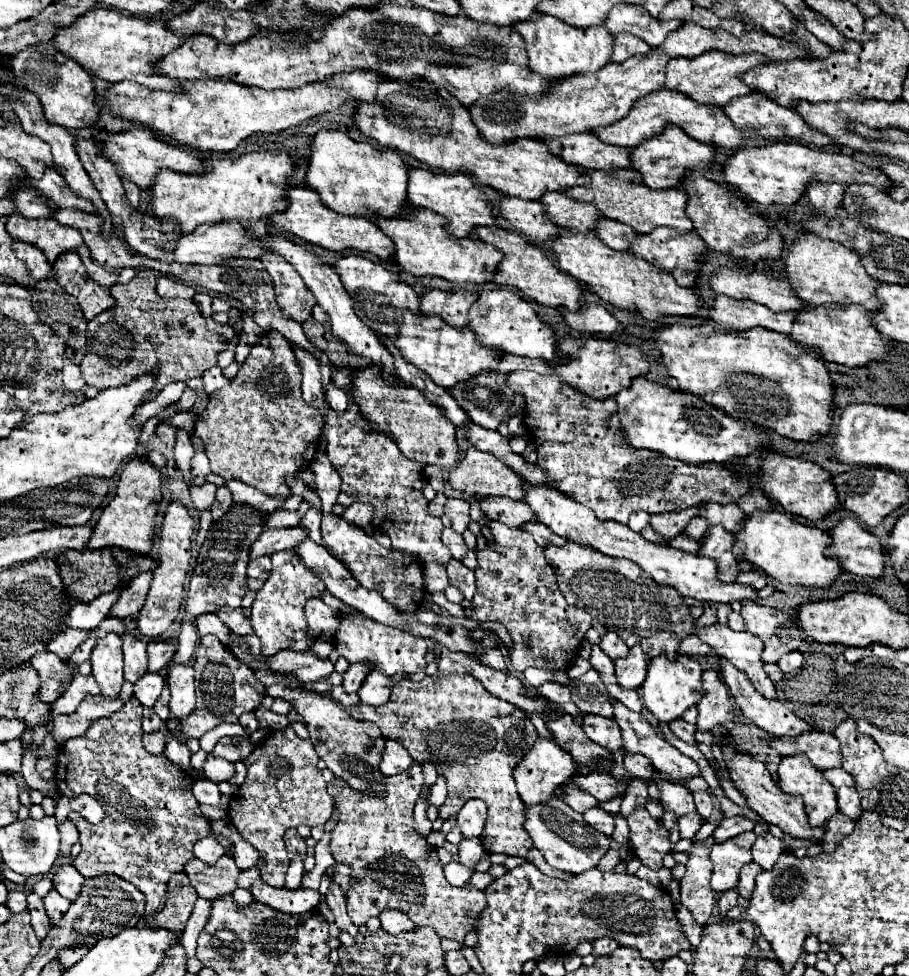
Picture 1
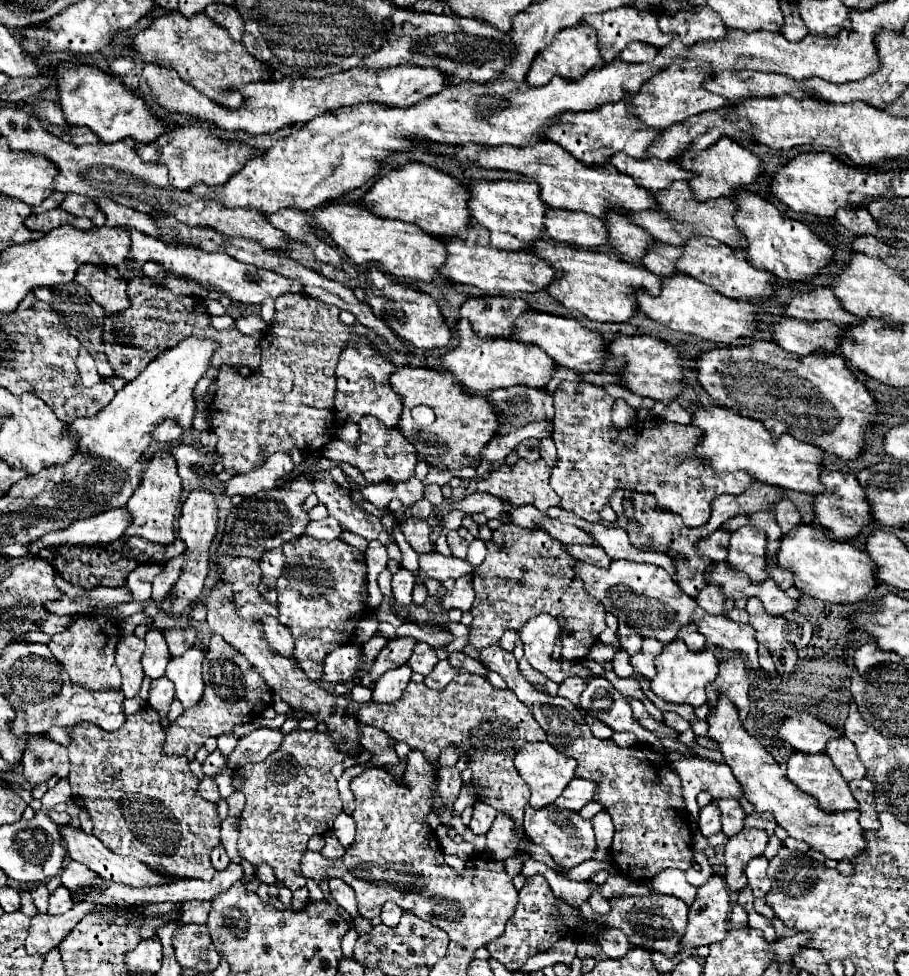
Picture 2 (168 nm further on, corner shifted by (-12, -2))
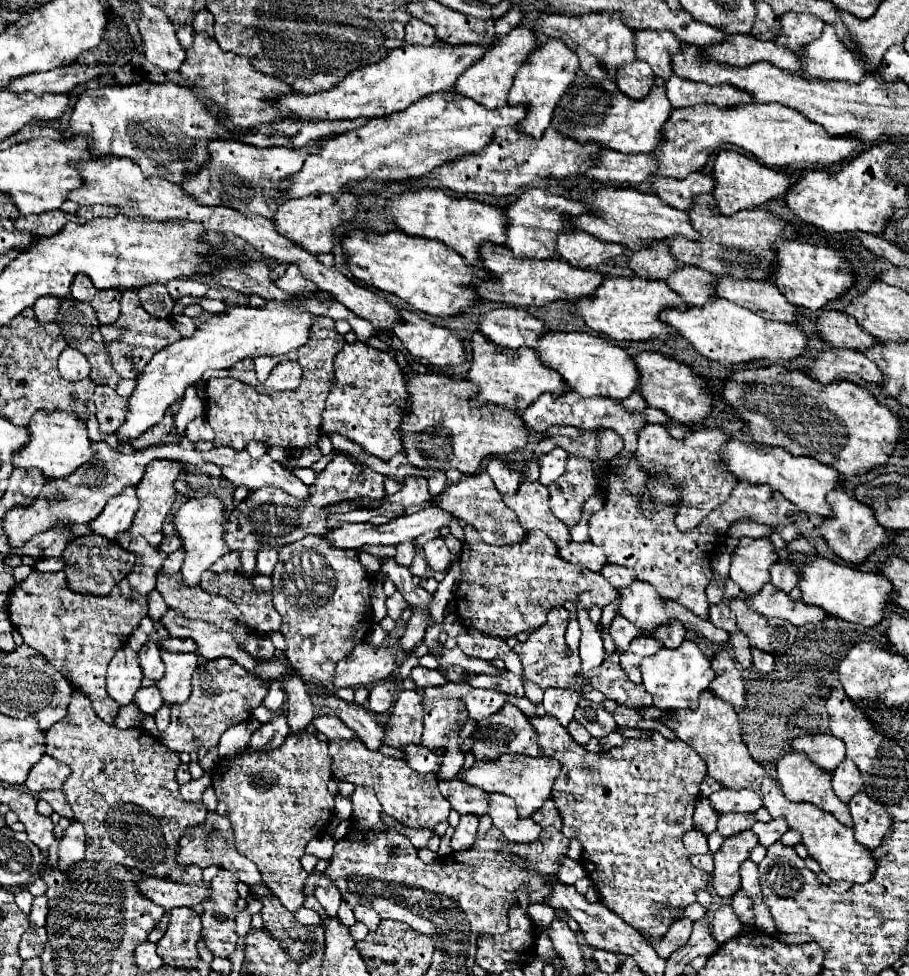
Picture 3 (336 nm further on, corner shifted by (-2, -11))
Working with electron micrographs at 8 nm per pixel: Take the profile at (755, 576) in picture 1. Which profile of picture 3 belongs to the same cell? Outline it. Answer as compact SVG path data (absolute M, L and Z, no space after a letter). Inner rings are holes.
M788 562L774 564L772 570L770 570L770 574L772 574L772 584L776 588L784 590L784 592L790 592L798 584L798 580L802 578L800 568L798 566L790 566Z

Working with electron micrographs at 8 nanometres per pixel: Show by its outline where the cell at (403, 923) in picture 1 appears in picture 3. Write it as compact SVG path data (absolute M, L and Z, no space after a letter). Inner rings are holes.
M358 906L358 908L354 908L354 916L358 922L364 922L368 926L368 930L374 930L380 924L380 916L372 908Z

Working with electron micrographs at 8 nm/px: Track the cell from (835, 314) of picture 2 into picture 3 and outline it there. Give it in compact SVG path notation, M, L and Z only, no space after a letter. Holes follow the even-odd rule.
M828 310L818 318L818 332L834 348L866 352L868 348L878 344L878 340L862 330L862 326L852 316L834 310Z

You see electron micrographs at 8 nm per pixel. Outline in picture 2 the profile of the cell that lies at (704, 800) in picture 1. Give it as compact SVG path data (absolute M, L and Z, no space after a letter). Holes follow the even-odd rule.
M712 799L712 803L716 803L716 807L720 807L722 811L722 831L728 837L740 833L744 827L744 817L746 817L740 803L736 799Z

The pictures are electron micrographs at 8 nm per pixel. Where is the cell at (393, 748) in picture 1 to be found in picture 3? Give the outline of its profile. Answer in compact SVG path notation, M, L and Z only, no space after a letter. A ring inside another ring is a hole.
M320 714L312 720L312 724L316 726L318 732L322 732L328 740L358 740L356 734L346 728L346 724L342 724L340 718L332 716L332 714Z

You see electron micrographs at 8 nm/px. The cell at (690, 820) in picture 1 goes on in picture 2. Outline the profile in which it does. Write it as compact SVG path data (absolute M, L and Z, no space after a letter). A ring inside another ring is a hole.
M706 805L704 809L700 809L700 815L698 815L698 829L700 829L700 833L702 833L704 837L710 837L710 835L722 831L718 807Z

